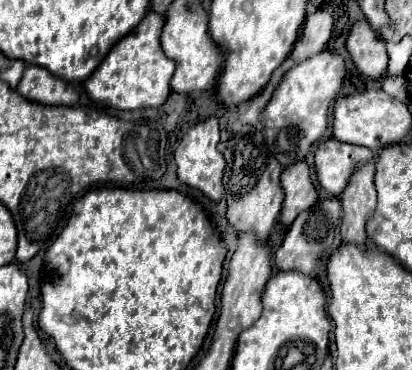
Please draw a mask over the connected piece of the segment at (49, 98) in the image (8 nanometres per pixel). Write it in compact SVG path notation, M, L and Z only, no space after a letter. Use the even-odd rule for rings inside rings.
M36 65L26 67L16 91L24 99L38 101L42 105L76 105L78 103L76 91L66 81L60 81L58 77L54 77L52 73Z

